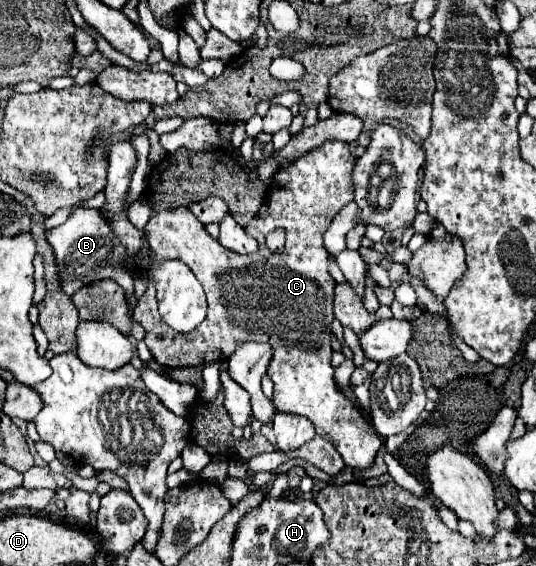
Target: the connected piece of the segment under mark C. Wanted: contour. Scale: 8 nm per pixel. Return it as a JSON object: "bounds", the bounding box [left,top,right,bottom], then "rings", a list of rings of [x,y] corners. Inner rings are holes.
{"bounds":[132,140,382,470],"rings":[[[328,140],[320,148],[314,148],[314,152],[308,152],[306,156],[300,156],[288,166],[280,168],[272,178],[272,180],[280,180],[280,188],[276,188],[276,192],[270,190],[268,196],[264,198],[264,202],[270,202],[270,210],[264,204],[262,208],[266,208],[266,214],[258,212],[256,216],[252,216],[248,224],[250,236],[258,240],[258,252],[254,254],[236,254],[236,252],[222,248],[222,244],[206,232],[204,224],[184,206],[160,210],[158,214],[150,216],[146,224],[146,234],[150,238],[150,248],[154,256],[162,260],[178,258],[196,274],[208,298],[208,314],[204,322],[198,324],[192,332],[188,334],[174,332],[170,326],[164,326],[158,314],[158,306],[156,306],[156,292],[154,292],[154,286],[150,284],[150,288],[138,300],[138,306],[134,308],[132,316],[144,326],[146,330],[144,342],[150,348],[154,360],[166,368],[220,362],[220,360],[230,358],[236,346],[242,342],[268,342],[274,350],[274,358],[268,366],[268,376],[274,382],[272,404],[276,412],[306,416],[316,426],[316,434],[324,436],[326,440],[334,444],[334,448],[342,454],[346,466],[354,470],[364,470],[364,468],[370,468],[370,464],[374,462],[374,456],[382,446],[382,440],[374,432],[374,426],[370,424],[366,414],[354,406],[354,402],[338,388],[334,380],[336,368],[330,362],[330,356],[332,356],[330,324],[334,320],[332,300],[334,300],[336,282],[328,274],[328,252],[322,242],[322,234],[330,226],[332,218],[338,214],[342,206],[346,206],[354,198],[354,188],[350,182],[352,168],[354,168],[354,158],[350,154],[350,144],[340,142],[340,140]],[[274,228],[286,228],[288,232],[286,250],[282,254],[272,254],[264,244],[266,234]]]}

